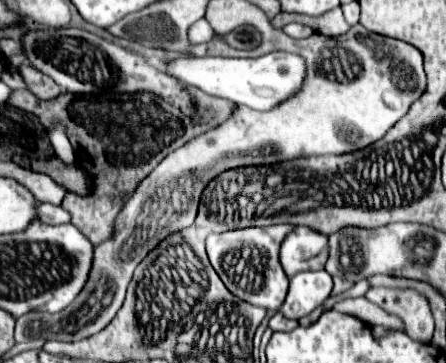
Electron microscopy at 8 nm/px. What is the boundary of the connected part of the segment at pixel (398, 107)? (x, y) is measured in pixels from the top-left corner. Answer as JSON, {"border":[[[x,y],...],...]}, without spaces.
{"border":[[[362,25],[350,29],[346,37],[354,37],[356,45],[348,51],[360,59],[362,73],[350,83],[330,81],[322,75],[322,51],[318,35],[302,39],[298,53],[308,63],[308,77],[302,93],[280,103],[268,113],[248,107],[238,107],[234,117],[216,129],[194,137],[184,147],[170,153],[134,191],[124,211],[118,215],[116,231],[110,241],[96,245],[94,265],[86,287],[78,299],[62,313],[30,311],[16,319],[16,343],[30,339],[56,339],[80,341],[102,331],[118,313],[124,303],[126,287],[132,279],[136,265],[154,249],[162,239],[182,229],[192,227],[198,215],[202,189],[218,173],[250,165],[274,165],[312,155],[342,155],[354,153],[380,141],[392,125],[410,111],[410,103],[418,101],[426,91],[424,57],[410,43],[366,31]]]}

